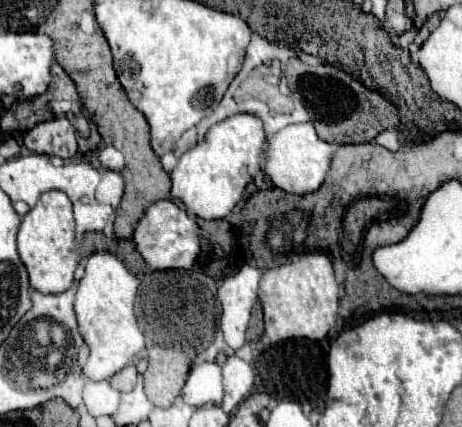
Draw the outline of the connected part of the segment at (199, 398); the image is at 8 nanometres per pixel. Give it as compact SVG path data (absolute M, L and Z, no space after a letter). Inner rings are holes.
M202 362L190 370L182 398L192 406L204 406L208 402L220 404L222 390L222 368L216 362Z

